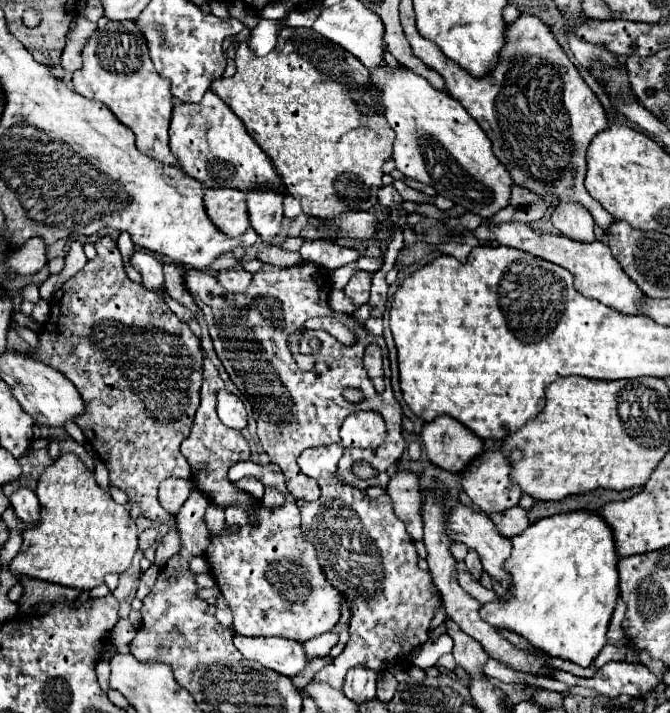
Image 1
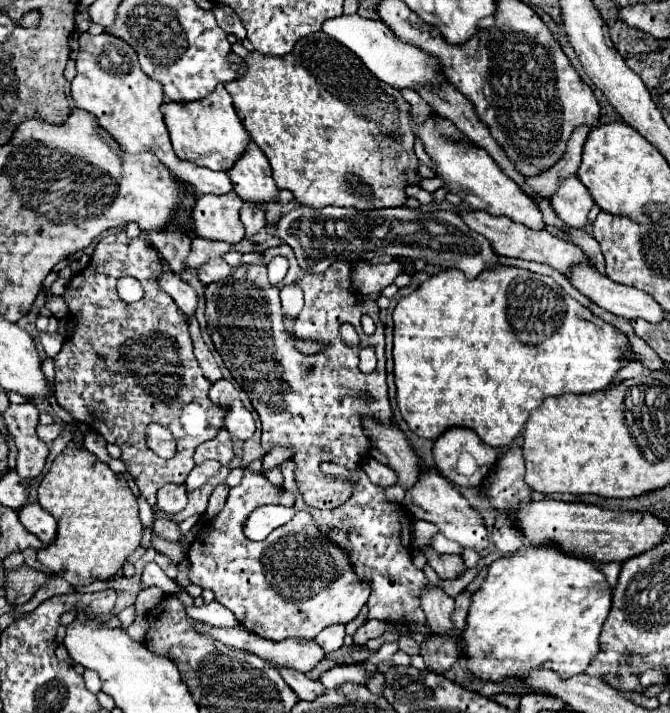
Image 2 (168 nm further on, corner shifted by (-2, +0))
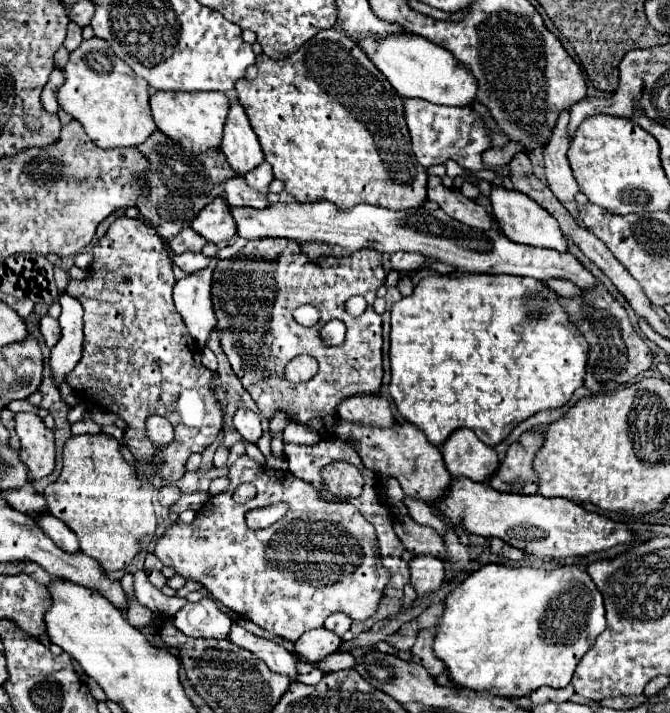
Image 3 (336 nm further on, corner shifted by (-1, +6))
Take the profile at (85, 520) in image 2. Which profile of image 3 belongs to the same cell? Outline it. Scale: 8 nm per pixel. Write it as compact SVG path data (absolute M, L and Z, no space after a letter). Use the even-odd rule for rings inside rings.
M105 433L71 437L63 449L63 471L43 495L49 513L75 531L81 551L97 559L105 573L127 567L155 537L153 479L131 467L121 455L121 443Z

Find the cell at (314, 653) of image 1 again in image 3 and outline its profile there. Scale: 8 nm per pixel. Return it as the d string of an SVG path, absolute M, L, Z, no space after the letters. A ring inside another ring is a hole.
M335 613L335 615L329 615L325 619L325 629L337 633L337 635L345 635L351 627L351 617L349 615L343 615L343 613Z

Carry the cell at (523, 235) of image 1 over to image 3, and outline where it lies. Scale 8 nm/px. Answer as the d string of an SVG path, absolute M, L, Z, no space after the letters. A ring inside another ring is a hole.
M429 175L427 181L427 199L435 201L443 211L447 211L447 215L451 215L453 219L459 219L461 223L467 223L469 227L475 229L489 229L495 221L491 219L491 215L487 215L487 211L477 203L467 199L461 191L453 191L447 189L441 181L441 177Z

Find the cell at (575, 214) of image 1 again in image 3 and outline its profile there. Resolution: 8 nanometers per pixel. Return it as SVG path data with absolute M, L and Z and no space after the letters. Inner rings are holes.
M571 109L561 111L561 115L559 115L559 119L557 119L557 123L555 123L555 133L551 135L547 147L543 147L543 159L545 159L545 175L547 175L547 183L549 183L549 189L555 193L555 197L557 197L561 203L573 201L575 193L579 191L579 185L575 183L573 171L571 171L569 163L567 163L567 149L569 149L569 139L571 139L571 137L569 137L569 131L567 131L567 127L569 127L569 113L571 113Z

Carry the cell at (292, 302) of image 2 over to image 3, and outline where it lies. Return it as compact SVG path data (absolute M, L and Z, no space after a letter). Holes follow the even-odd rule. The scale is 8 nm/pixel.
M277 203L267 209L253 207L231 207L231 215L237 223L237 235L245 239L263 239L263 237L287 237L295 239L301 249L311 257L319 259L323 255L349 255L359 249L375 249L379 253L397 253L397 251L417 251L425 257L443 261L457 267L459 271L477 271L477 273L507 273L523 275L533 279L563 277L573 281L577 287L593 287L593 273L583 267L571 253L557 253L553 249L527 247L509 241L497 227L479 231L451 219L441 209L407 209L407 211L389 211L375 205L355 205L349 211L339 211L333 203Z

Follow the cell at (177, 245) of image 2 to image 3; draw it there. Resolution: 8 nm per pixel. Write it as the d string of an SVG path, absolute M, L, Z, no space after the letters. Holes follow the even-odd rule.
M159 129L153 131L149 139L141 143L137 149L151 163L151 171L147 171L145 177L139 177L143 185L149 187L149 195L137 203L137 209L151 225L155 225L157 233L163 239L177 235L215 197L225 199L223 179L237 177L235 171L231 171L231 165L227 163L227 157L223 155L223 151L219 151L219 147L205 151L203 155L191 155L191 151L183 151L179 143L171 141Z

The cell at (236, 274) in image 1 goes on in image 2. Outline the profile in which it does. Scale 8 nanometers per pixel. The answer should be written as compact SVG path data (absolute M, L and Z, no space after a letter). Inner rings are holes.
M212 259L198 269L198 279L204 285L214 283L214 281L224 281L230 275L232 275L232 267L224 259Z

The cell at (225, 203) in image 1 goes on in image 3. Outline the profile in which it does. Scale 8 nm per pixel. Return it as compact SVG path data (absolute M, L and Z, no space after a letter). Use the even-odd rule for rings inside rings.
M215 199L209 203L191 223L191 227L207 241L219 243L219 241L229 241L231 237L237 235L237 225L235 219L231 217L229 205L223 199Z

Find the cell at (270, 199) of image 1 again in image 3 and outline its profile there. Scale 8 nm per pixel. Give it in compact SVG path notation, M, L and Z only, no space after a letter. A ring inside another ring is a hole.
M229 95L229 113L225 119L225 131L221 141L221 151L227 155L229 165L235 173L245 175L263 161L263 151L257 141L255 131L247 119L245 109L235 95Z

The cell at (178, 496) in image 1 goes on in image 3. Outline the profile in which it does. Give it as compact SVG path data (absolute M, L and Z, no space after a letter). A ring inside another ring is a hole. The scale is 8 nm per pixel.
M175 485L161 487L159 493L157 493L157 497L159 497L159 503L161 503L163 507L171 507L171 505L181 497L181 489L175 487Z

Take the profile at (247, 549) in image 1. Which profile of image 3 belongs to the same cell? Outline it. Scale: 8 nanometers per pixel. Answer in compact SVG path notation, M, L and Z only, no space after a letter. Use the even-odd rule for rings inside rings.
M241 455L233 465L229 465L227 479L227 491L209 497L207 503L197 511L193 523L175 521L157 539L153 553L163 561L163 565L173 567L185 579L199 581L217 601L237 615L293 643L305 631L323 627L325 617L331 613L341 611L357 621L365 621L377 613L379 601L389 583L389 571L379 559L375 527L351 503L331 503L311 483L295 479L295 475L289 471L259 465L247 455ZM241 483L253 483L257 487L255 499L245 505L237 505L233 501L233 493ZM273 503L289 505L285 517L267 529L249 529L245 523L245 513L251 511L251 507L267 507Z

